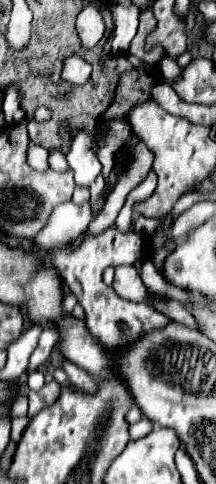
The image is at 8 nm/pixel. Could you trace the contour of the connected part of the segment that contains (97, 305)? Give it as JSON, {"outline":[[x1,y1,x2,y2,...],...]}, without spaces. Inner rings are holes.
{"outline":[[116,225,108,227,106,231,98,235,86,235,76,249,70,249,70,243,52,247,48,251,50,263,54,269,58,269,60,277,64,277,66,285,70,291,78,297,78,303,84,307,86,313,86,327,90,333,108,349,112,347,122,347,126,343,132,343,138,339,142,333,166,325,170,319,164,317,162,313,154,311,146,303,134,303,126,301,116,295,116,291,102,281,102,261,104,265,124,265,130,263,128,259,138,259,142,255,142,237,136,233,122,233,116,229]]}

